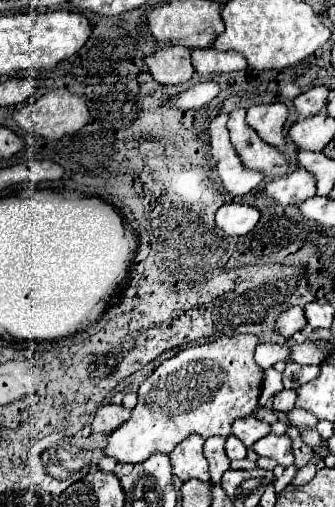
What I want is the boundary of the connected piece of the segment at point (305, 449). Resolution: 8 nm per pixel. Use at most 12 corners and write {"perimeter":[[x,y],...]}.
{"perimeter":[[281,412],[279,420],[287,424],[287,434],[293,440],[295,466],[303,468],[313,450],[305,446],[287,416]]}

